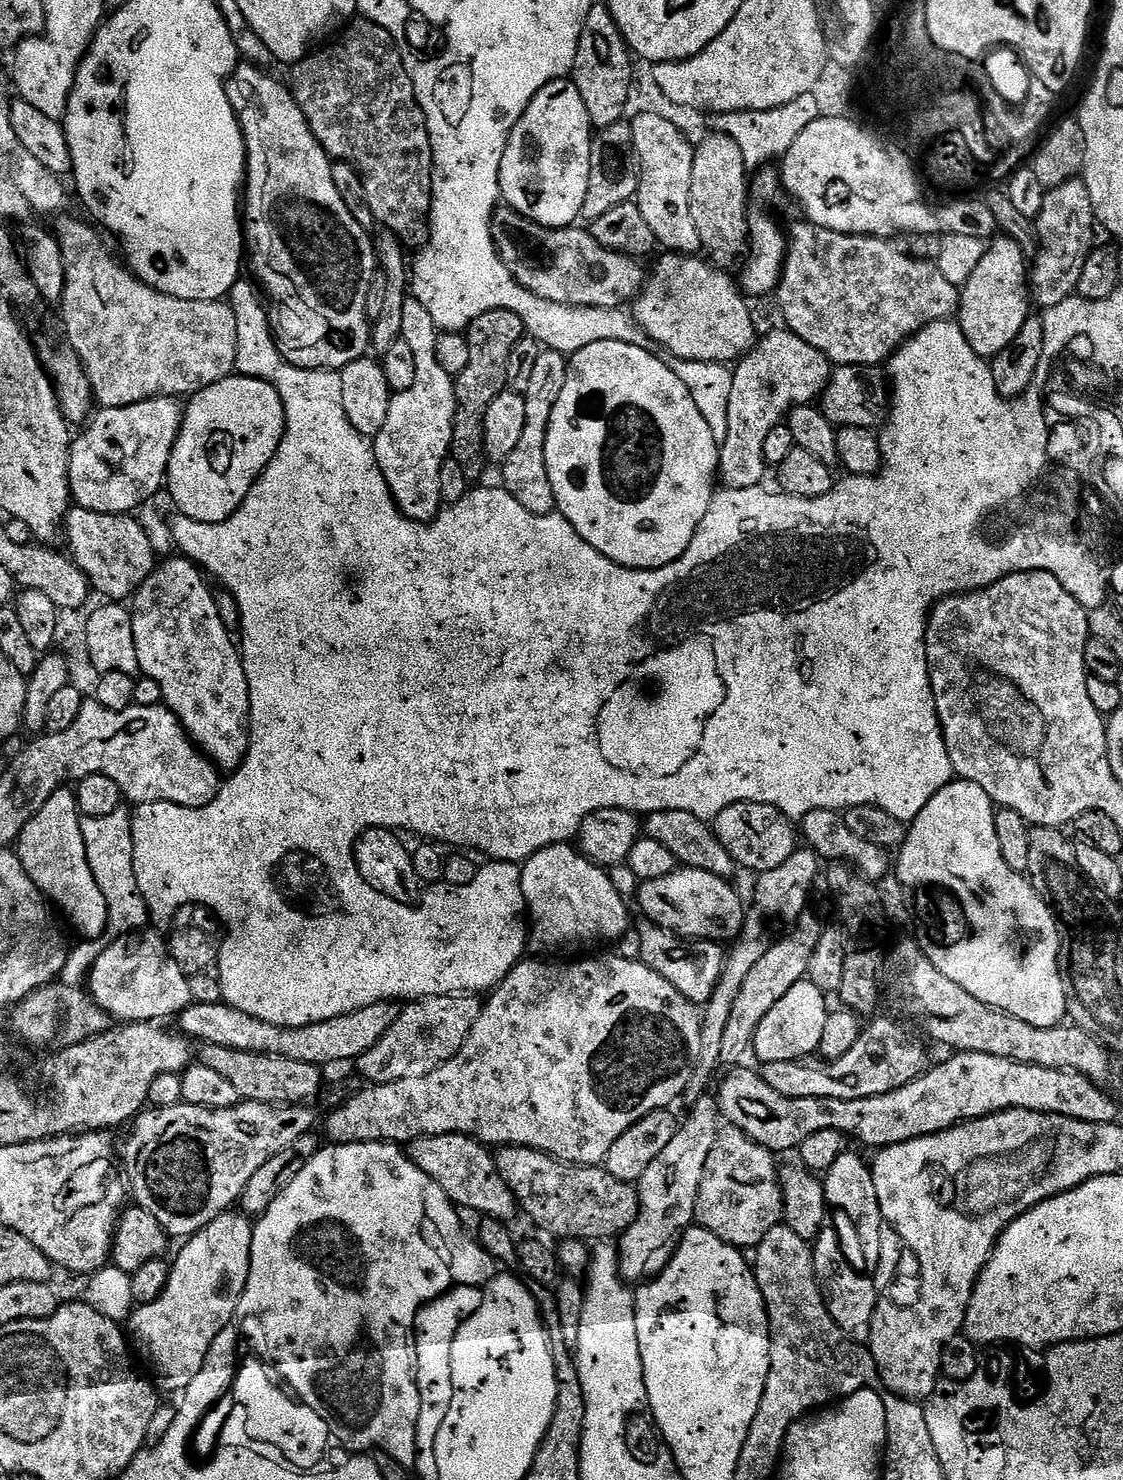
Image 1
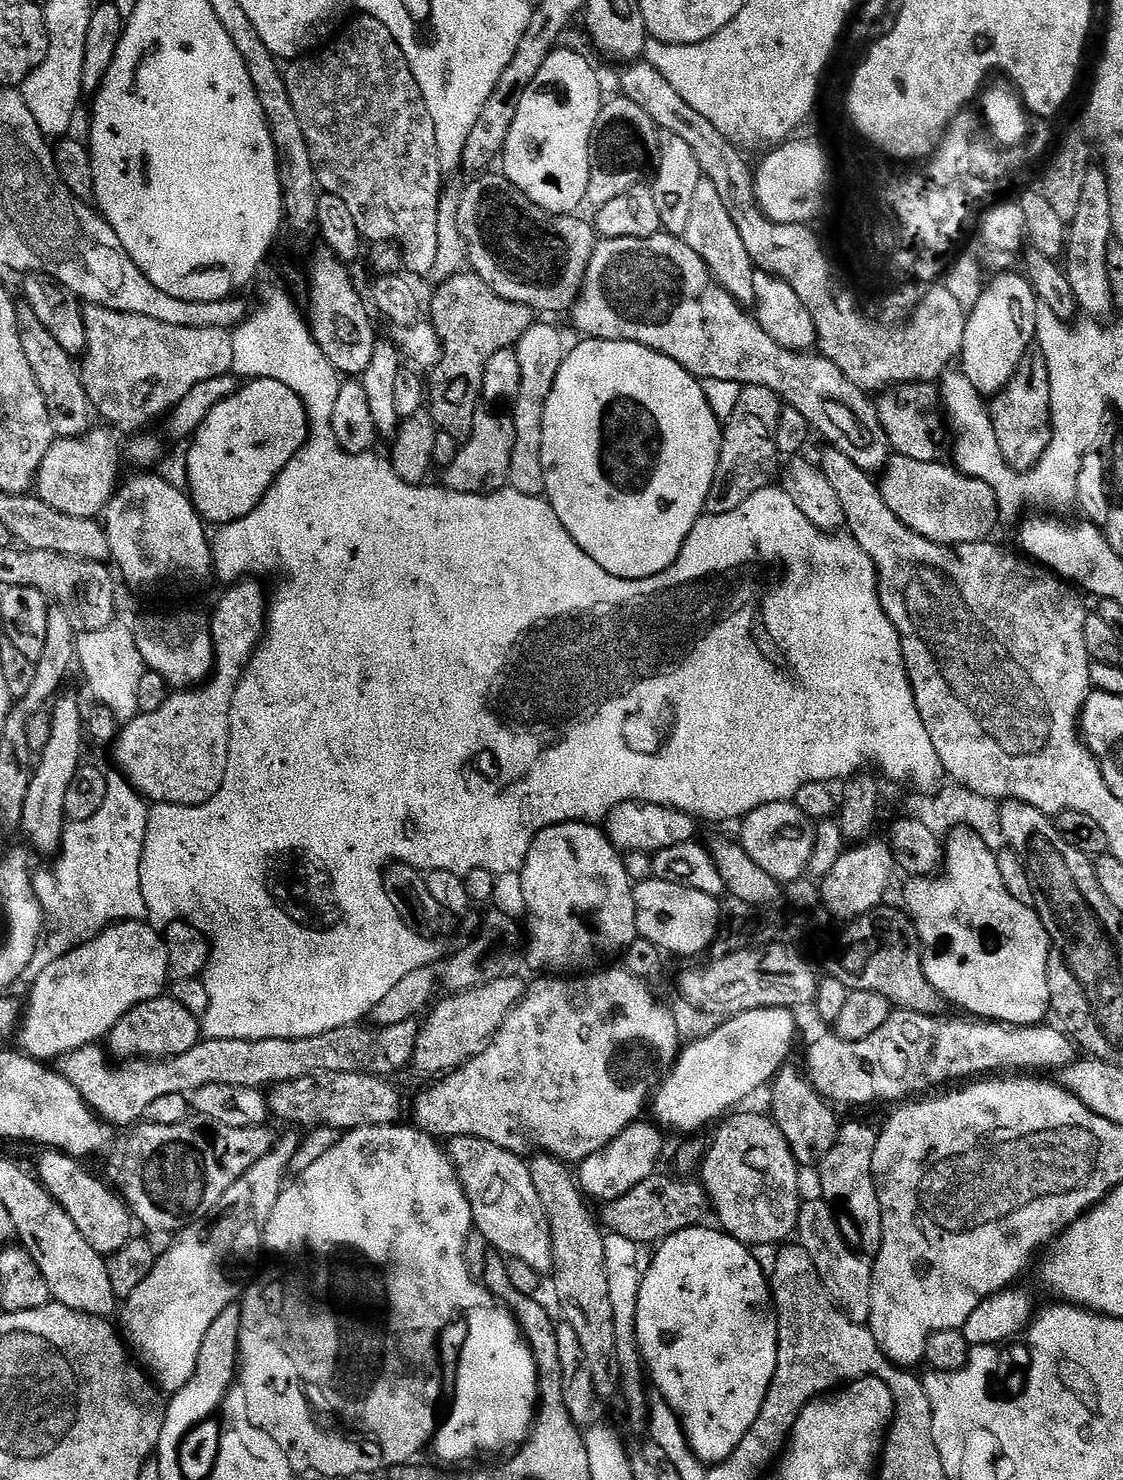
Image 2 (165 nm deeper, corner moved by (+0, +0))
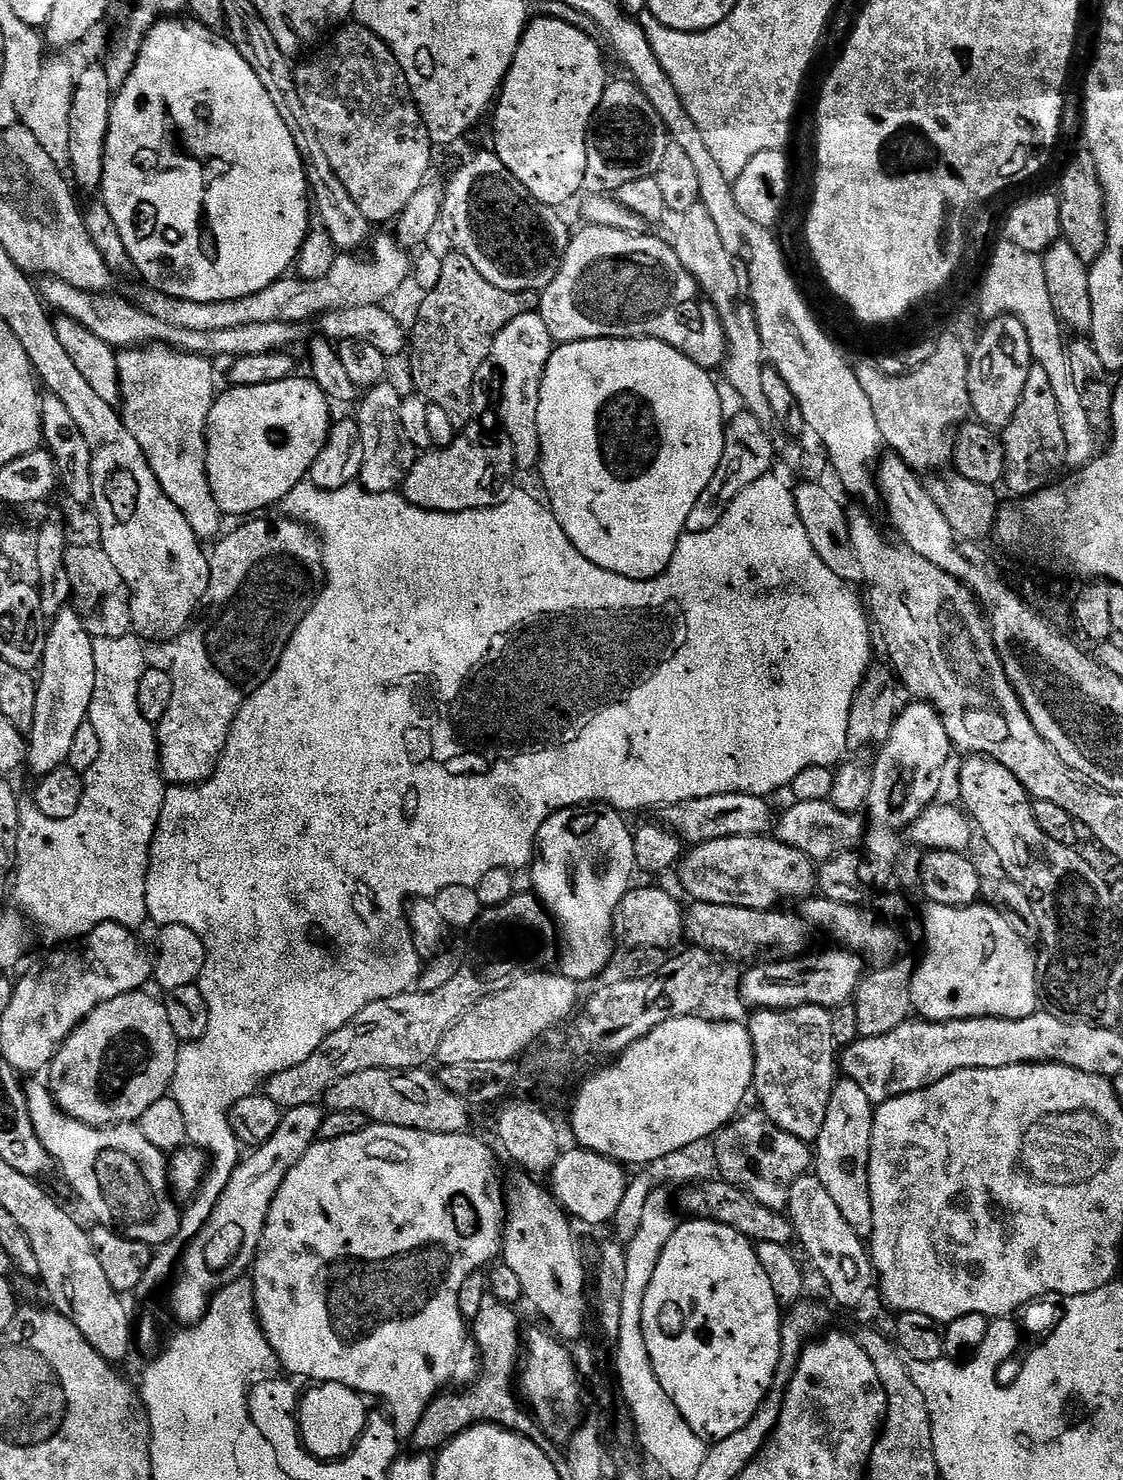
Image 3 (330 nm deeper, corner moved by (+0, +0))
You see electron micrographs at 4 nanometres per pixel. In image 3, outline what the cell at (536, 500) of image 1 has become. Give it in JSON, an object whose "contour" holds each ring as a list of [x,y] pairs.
{"contour":[[[539,311],[527,312],[514,322],[510,322],[494,338],[491,359],[494,361],[498,376],[502,383],[498,388],[498,412],[500,408],[500,424],[503,435],[510,438],[514,446],[514,458],[516,459],[517,469],[521,473],[528,472],[537,467],[540,462],[540,435],[538,434],[538,398],[542,390],[542,378],[548,365],[548,359],[552,356],[554,341],[550,330],[546,330],[546,322],[542,322]]]}

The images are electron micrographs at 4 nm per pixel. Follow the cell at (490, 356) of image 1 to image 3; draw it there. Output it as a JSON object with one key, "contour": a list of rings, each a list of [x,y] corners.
{"contour":[[[452,250],[442,259],[442,278],[434,290],[423,293],[424,301],[416,312],[416,325],[410,328],[412,352],[412,384],[429,404],[446,410],[456,430],[473,423],[472,387],[478,366],[490,359],[494,338],[507,324],[540,306],[538,292],[498,290],[466,258],[466,254]]]}

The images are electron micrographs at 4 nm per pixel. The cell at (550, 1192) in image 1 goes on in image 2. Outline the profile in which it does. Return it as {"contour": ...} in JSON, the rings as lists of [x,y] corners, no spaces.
{"contour":[[[653,1174],[634,1190],[622,1194],[622,1198],[607,1201],[603,1205],[602,1224],[608,1232],[622,1234],[637,1246],[655,1245],[678,1230],[694,1228],[705,1223],[704,1215],[709,1215],[710,1205],[703,1183],[692,1180],[675,1180],[672,1176]]]}

